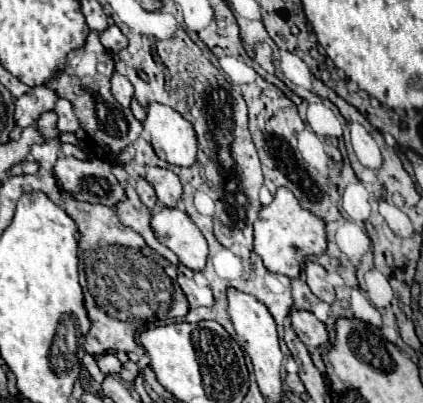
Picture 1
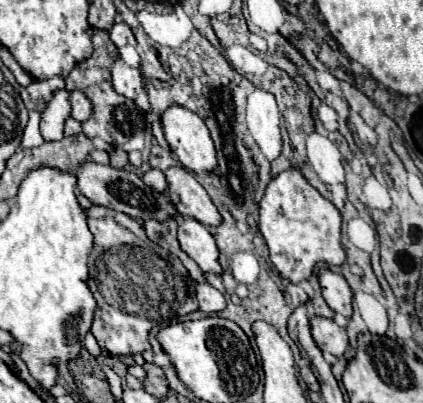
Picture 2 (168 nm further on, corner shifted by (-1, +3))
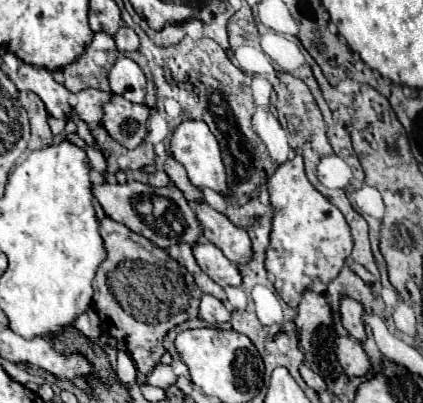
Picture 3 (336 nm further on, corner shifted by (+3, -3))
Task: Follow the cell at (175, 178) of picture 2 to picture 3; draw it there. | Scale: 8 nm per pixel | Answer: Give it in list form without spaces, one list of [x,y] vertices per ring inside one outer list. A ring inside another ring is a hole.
[[[196,204],[196,216],[204,226],[204,238],[218,246],[230,262],[242,268],[252,260],[252,242],[244,228],[238,228],[208,204]]]

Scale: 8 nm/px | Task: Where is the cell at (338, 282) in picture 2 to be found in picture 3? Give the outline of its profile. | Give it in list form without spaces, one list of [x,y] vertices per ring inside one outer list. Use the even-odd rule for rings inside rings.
[[[342,298],[340,314],[342,314],[342,324],[350,332],[350,336],[364,342],[366,340],[366,324],[362,320],[362,316],[364,316],[362,304],[352,298]]]

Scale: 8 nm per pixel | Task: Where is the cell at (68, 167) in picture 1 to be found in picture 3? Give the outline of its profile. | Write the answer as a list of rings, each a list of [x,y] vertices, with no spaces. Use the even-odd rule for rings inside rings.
[[[104,182],[98,186],[92,186],[92,190],[98,202],[102,204],[104,212],[112,220],[128,226],[132,232],[148,238],[152,244],[160,246],[162,250],[180,242],[186,242],[190,246],[200,242],[202,226],[178,188],[154,188],[142,182],[126,182],[126,184]]]

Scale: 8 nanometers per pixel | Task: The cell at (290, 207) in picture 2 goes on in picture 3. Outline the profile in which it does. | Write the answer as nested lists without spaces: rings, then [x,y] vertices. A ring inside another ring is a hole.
[[[294,156],[276,168],[268,180],[268,190],[276,214],[272,222],[270,248],[266,254],[266,270],[278,296],[288,306],[296,308],[304,290],[318,282],[328,284],[340,274],[344,260],[352,250],[350,226],[346,224],[342,212],[310,184],[300,156]]]

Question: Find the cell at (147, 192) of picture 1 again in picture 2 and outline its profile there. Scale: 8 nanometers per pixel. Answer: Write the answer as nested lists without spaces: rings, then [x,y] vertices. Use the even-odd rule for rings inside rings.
[[[148,170],[144,176],[142,176],[144,184],[148,184],[148,188],[152,188],[154,192],[164,192],[166,190],[166,178],[164,178],[164,172],[160,170]]]

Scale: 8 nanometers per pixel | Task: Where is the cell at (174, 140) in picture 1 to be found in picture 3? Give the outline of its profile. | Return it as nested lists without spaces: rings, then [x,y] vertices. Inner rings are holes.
[[[184,120],[170,142],[170,152],[174,154],[174,158],[186,168],[188,178],[192,182],[192,186],[196,188],[212,188],[220,194],[230,194],[228,182],[226,182],[226,168],[222,162],[222,154],[220,154],[220,146],[216,142],[216,136],[210,132],[206,122],[196,122],[196,120]]]

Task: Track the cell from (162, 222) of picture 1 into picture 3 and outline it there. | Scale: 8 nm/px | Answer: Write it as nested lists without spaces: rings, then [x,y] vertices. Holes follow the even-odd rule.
[[[200,242],[194,248],[194,256],[200,264],[200,268],[220,286],[240,286],[242,276],[238,266],[234,266],[220,248],[212,246],[210,242]]]

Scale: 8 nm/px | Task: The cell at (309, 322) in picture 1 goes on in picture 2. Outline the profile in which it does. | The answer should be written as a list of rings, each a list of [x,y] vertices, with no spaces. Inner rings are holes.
[[[312,316],[310,318],[310,330],[312,330],[312,338],[314,338],[316,346],[322,352],[332,354],[336,358],[340,358],[346,352],[346,348],[348,348],[346,330],[336,326],[334,320],[322,318],[322,316]]]

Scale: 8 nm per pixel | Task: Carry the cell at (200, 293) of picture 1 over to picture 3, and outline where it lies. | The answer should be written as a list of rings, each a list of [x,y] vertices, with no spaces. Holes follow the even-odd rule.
[[[204,294],[200,298],[200,318],[206,320],[208,324],[222,324],[230,320],[230,310],[226,310],[226,306],[218,300],[212,298],[210,294]]]

